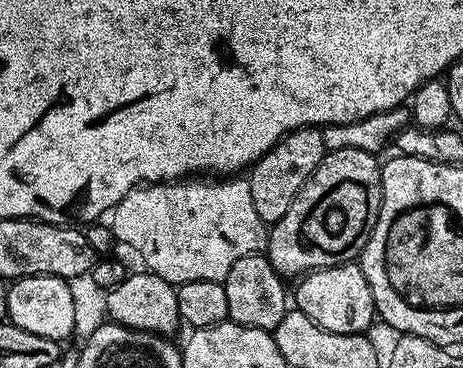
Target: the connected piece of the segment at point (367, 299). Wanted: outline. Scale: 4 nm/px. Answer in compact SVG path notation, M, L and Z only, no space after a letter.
M358 262L337 263L333 267L321 267L318 271L309 271L298 280L293 287L293 303L305 317L309 317L321 329L329 329L329 333L345 333L346 335L361 335L370 332L371 322L376 322L377 312L373 293L369 289L369 281L365 277L362 266Z

